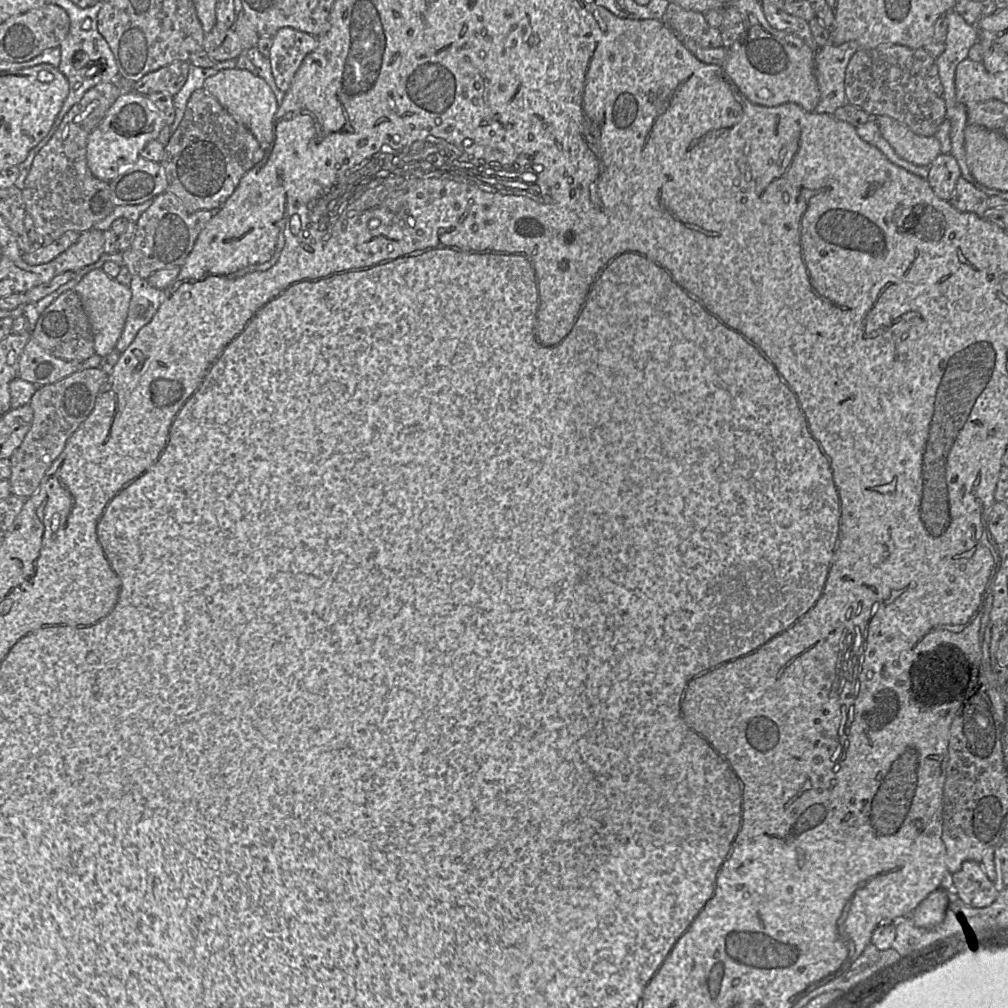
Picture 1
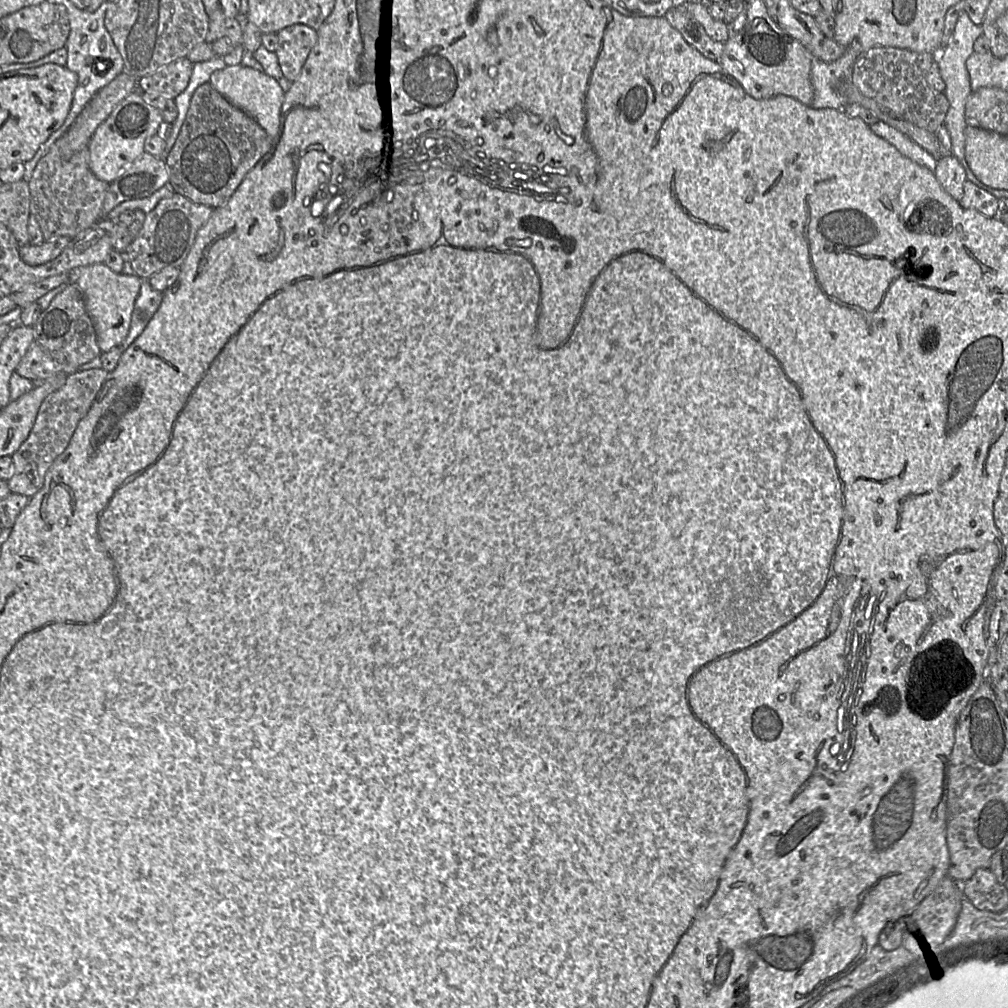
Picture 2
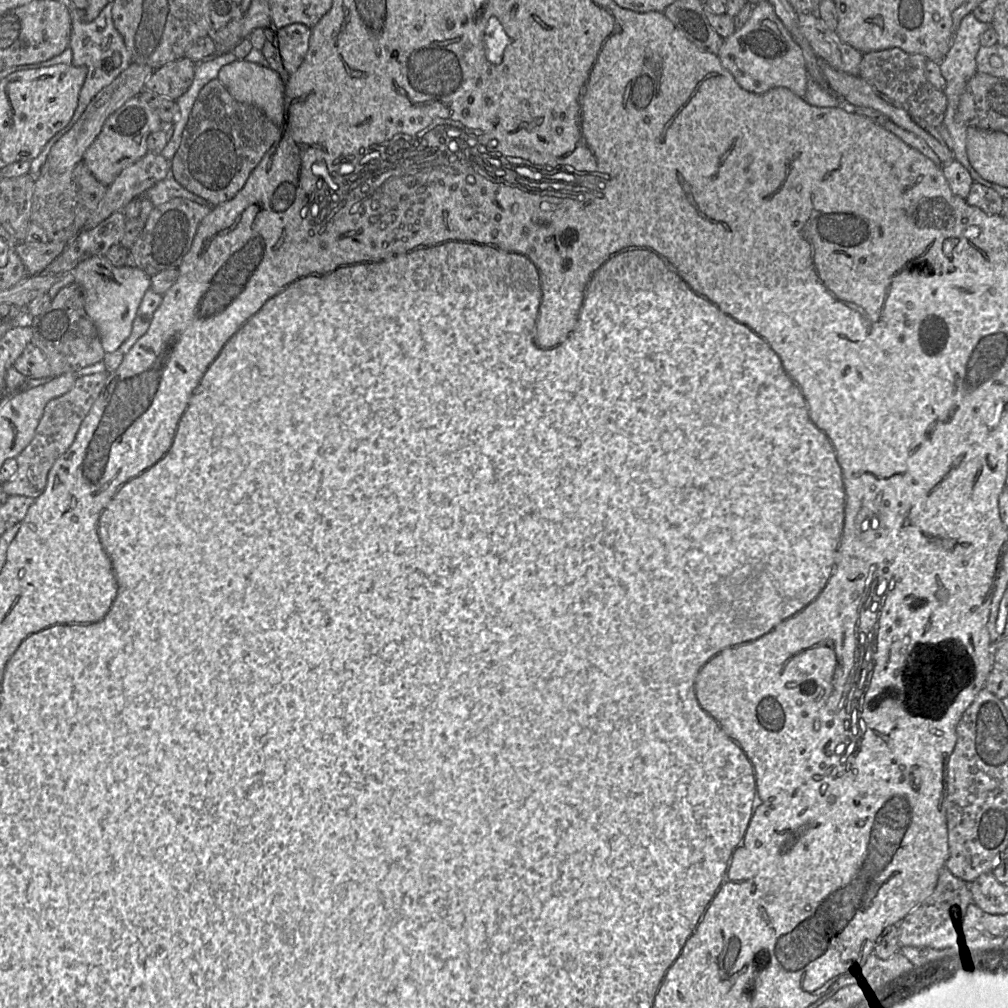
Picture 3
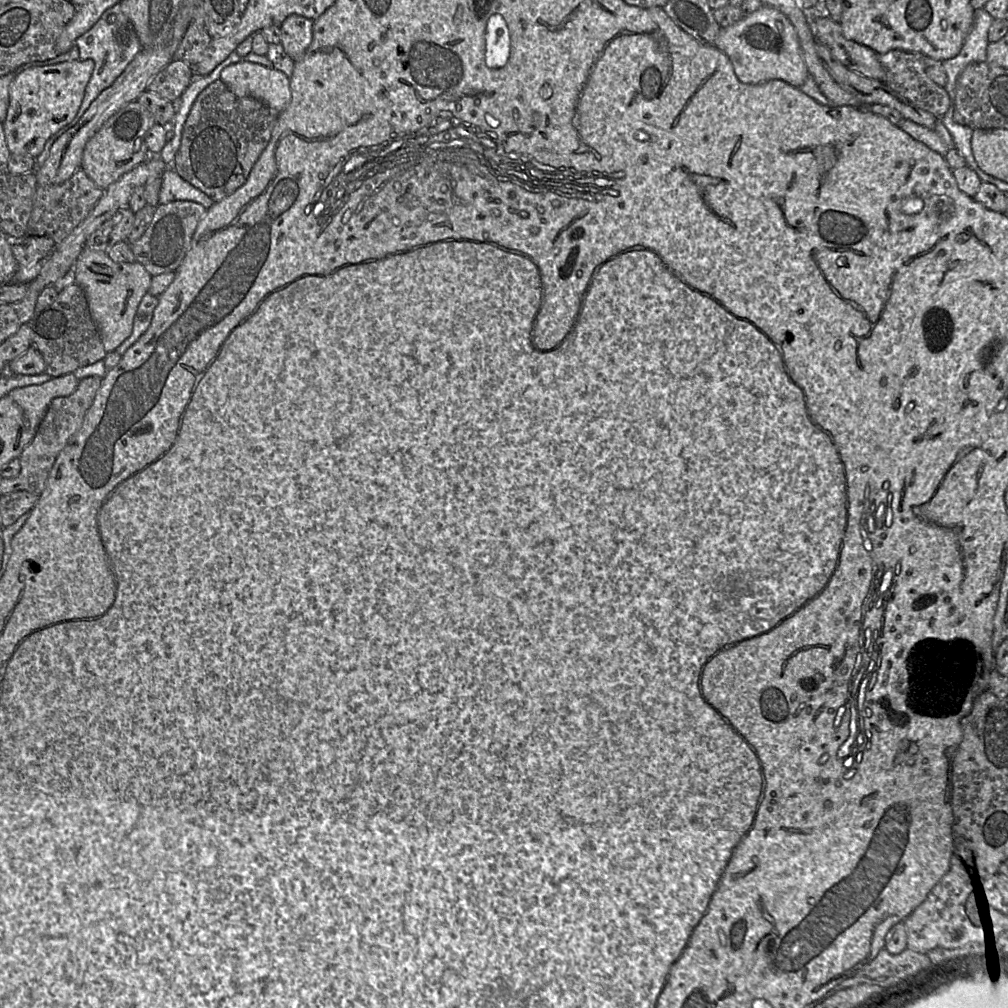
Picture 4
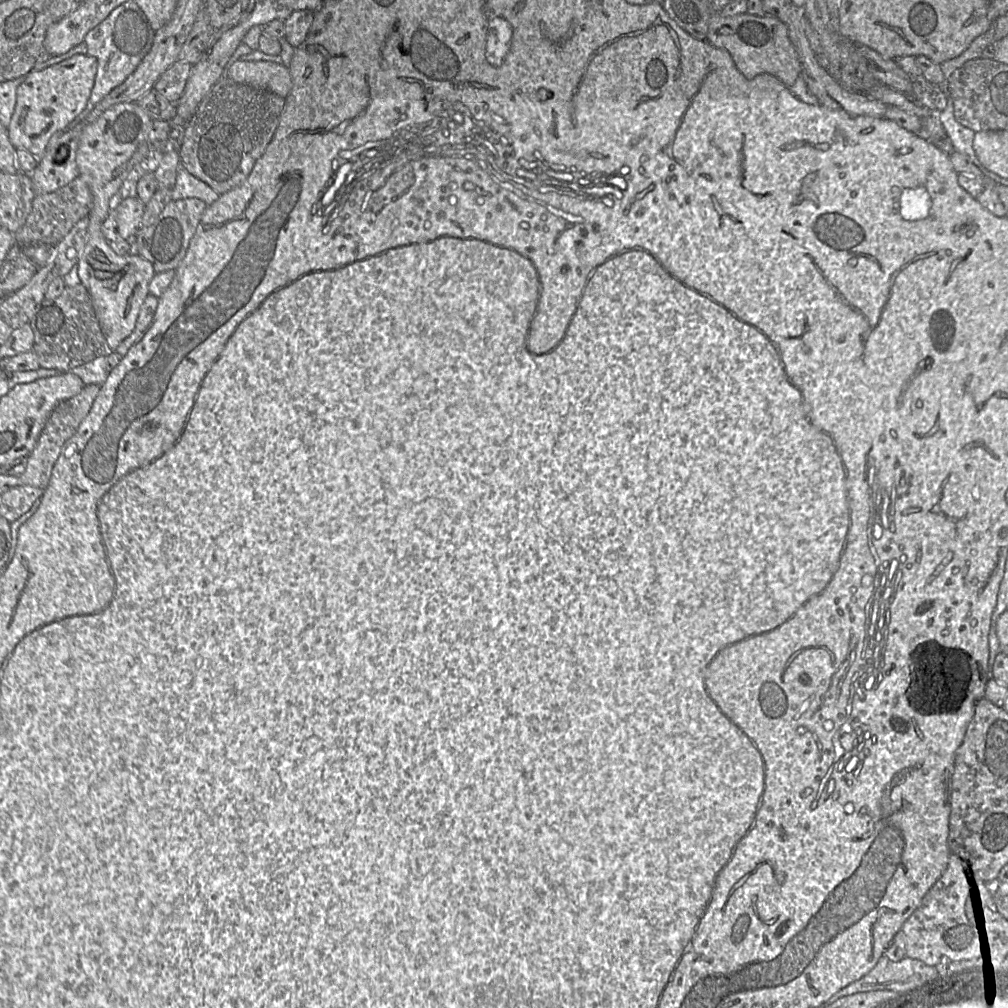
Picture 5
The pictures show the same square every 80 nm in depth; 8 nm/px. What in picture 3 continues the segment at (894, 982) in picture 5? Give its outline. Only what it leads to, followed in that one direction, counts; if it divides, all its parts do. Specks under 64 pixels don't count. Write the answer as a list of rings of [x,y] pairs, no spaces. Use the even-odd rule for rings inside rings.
[[[899,951],[888,959],[882,959],[875,954],[871,954],[866,961],[845,980],[831,985],[826,992],[826,998],[843,986],[865,988],[867,991],[871,991],[890,982],[902,972],[913,968],[913,963]]]

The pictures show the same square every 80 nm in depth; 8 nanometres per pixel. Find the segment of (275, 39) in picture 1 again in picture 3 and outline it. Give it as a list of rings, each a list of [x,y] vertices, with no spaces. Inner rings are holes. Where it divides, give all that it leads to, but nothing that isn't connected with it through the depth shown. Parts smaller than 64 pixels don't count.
[[[292,23],[280,29],[279,49],[287,66],[295,73],[303,63],[310,46],[312,29]]]

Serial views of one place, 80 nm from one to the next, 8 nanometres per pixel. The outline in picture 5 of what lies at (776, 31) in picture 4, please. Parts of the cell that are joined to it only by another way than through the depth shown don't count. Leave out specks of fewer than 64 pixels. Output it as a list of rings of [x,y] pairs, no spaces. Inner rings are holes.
[[[712,7],[707,42],[726,49],[738,70],[749,80],[767,73],[781,80],[788,88],[802,75],[798,53],[789,38],[788,27],[774,16],[756,16],[748,13],[723,16]]]

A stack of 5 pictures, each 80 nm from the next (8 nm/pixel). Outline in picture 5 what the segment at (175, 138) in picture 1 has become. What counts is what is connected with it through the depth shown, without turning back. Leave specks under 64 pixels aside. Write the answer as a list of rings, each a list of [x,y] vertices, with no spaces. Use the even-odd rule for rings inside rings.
[[[223,76],[199,103],[188,121],[179,148],[180,166],[218,194],[239,186],[270,143],[285,98],[268,90],[239,84]]]

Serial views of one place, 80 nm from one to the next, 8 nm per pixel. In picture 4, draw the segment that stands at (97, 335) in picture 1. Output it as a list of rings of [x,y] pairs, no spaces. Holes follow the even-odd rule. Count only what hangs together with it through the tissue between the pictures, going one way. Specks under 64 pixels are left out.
[[[84,247],[75,263],[76,284],[84,291],[105,351],[112,352],[133,330],[138,306],[148,292],[152,275],[139,262],[114,262],[106,252]]]

